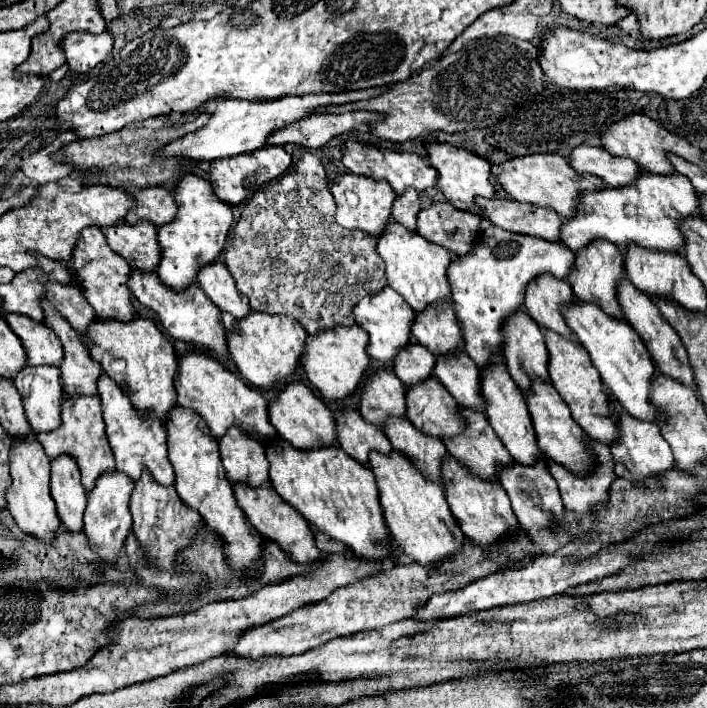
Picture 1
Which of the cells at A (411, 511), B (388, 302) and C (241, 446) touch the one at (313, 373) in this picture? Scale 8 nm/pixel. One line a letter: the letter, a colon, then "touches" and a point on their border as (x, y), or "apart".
A: apart
B: touches (368, 340)
C: apart

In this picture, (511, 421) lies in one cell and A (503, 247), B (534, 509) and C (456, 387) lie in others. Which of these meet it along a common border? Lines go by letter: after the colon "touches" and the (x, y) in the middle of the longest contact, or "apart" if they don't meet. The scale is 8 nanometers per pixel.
A: touches (491, 363)
B: touches (528, 464)
C: touches (482, 391)

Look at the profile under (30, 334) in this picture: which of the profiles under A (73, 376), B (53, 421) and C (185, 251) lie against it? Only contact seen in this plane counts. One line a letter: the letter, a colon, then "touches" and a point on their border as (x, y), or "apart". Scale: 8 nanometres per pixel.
A: touches (58, 339)
B: touches (44, 364)
C: apart

